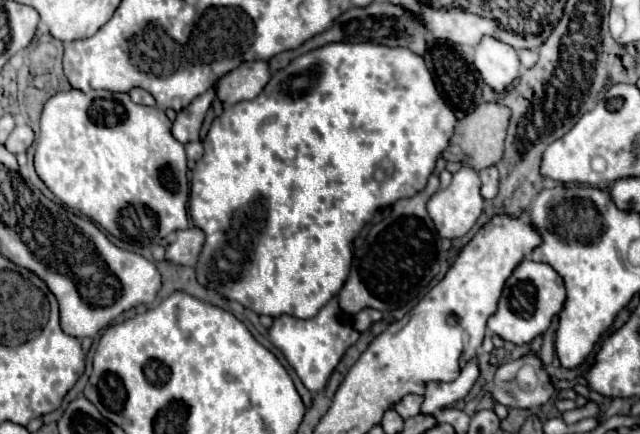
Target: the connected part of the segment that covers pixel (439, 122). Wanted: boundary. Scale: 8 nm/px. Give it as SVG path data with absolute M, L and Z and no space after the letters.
M330 43L310 53L296 57L290 65L276 71L264 91L252 101L240 101L224 107L224 113L212 121L212 127L204 139L204 155L192 169L190 189L190 215L198 229L206 233L196 271L198 281L216 289L222 297L242 303L258 315L292 315L298 319L312 319L318 311L340 291L352 263L352 241L360 229L374 217L378 209L394 205L404 197L414 197L426 187L428 177L436 167L436 159L448 147L458 119L454 111L442 101L436 91L434 79L420 55L406 47L386 47L374 43Z

